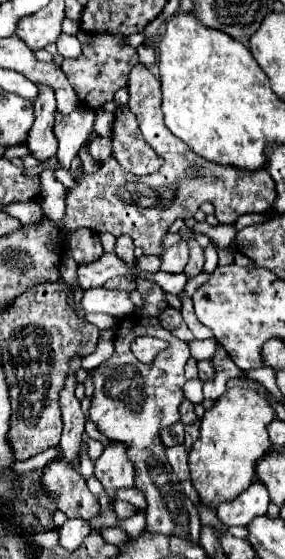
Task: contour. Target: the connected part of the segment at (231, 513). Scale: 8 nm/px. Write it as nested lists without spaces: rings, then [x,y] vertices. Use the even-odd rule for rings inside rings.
[[[255,480],[233,502],[217,506],[217,516],[227,526],[247,526],[255,516],[265,514],[267,506],[269,506],[267,488],[265,488],[265,484]]]

